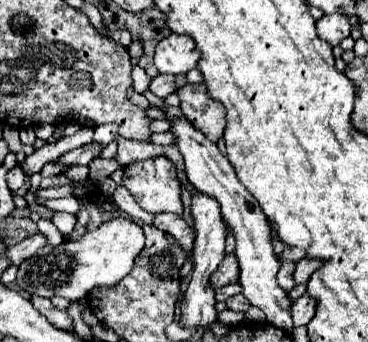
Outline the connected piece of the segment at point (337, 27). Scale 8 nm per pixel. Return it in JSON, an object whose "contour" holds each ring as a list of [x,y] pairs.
{"contour":[[[323,16],[317,20],[317,36],[331,46],[337,46],[343,38],[351,34],[351,24],[347,16]]]}

